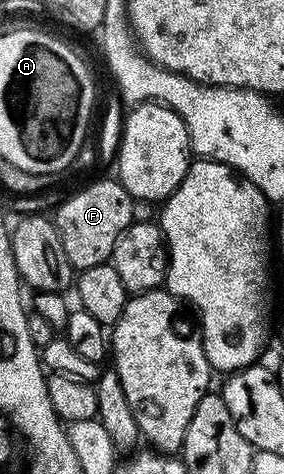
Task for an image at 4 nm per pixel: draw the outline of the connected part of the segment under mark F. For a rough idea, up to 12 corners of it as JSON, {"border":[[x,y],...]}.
{"border":[[117,179],[74,192],[55,212],[68,262],[107,263],[135,223]]}

